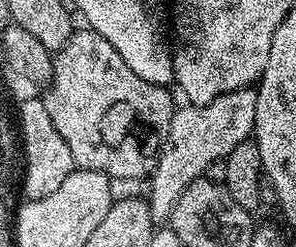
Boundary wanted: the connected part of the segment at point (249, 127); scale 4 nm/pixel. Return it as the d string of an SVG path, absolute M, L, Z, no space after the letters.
M255 86L222 93L222 97L214 97L214 101L206 105L177 106L170 121L170 133L166 137L164 148L160 150L160 158L156 160L156 168L150 176L152 184L146 192L153 224L167 224L171 220L174 205L178 197L182 197L186 185L201 178L216 159L224 160L230 149L234 149L234 145L249 138L255 130Z

